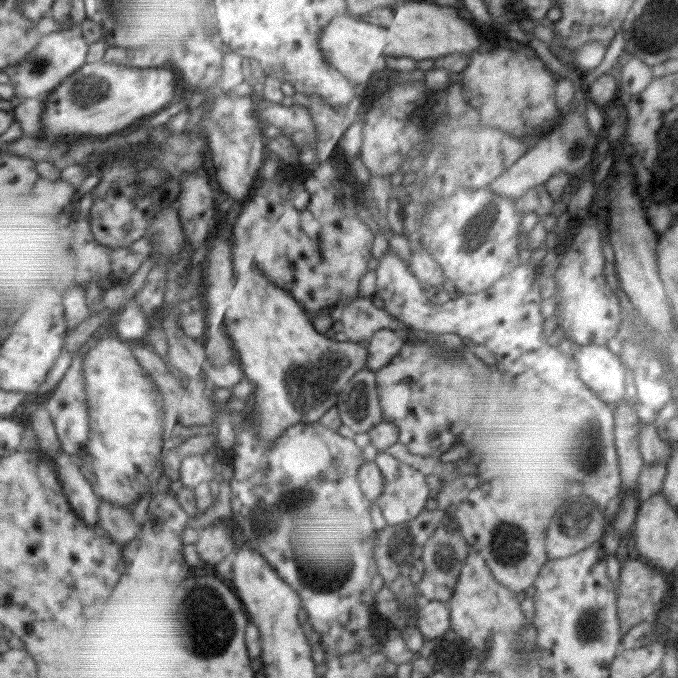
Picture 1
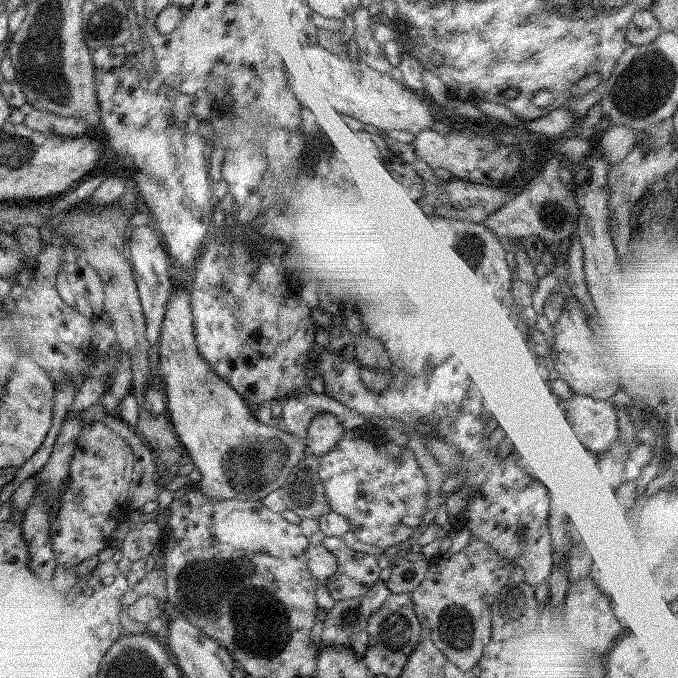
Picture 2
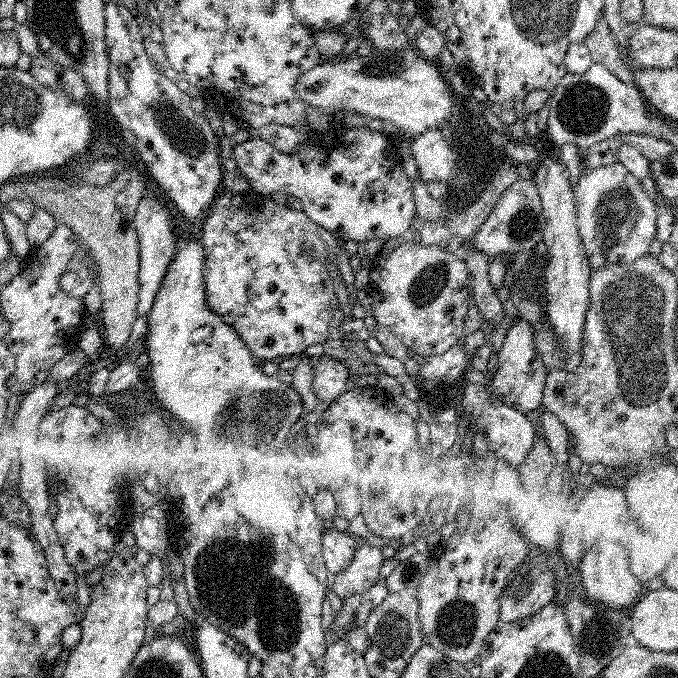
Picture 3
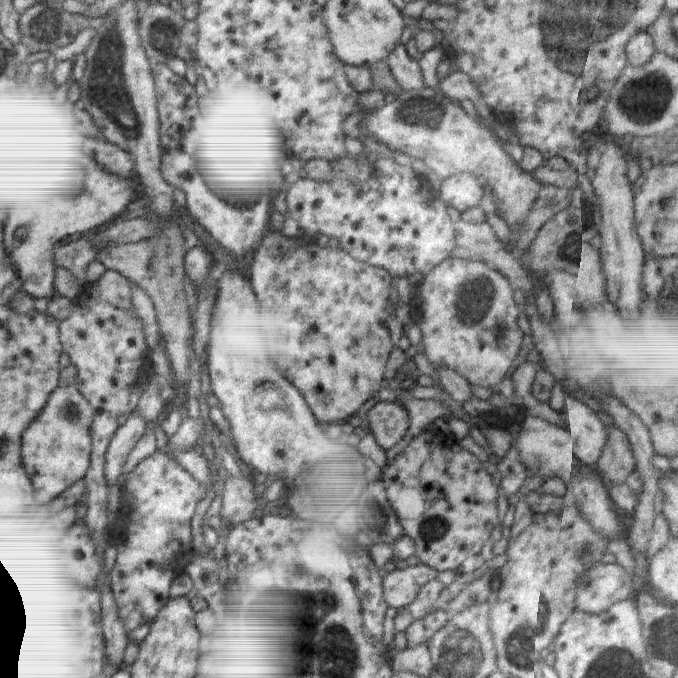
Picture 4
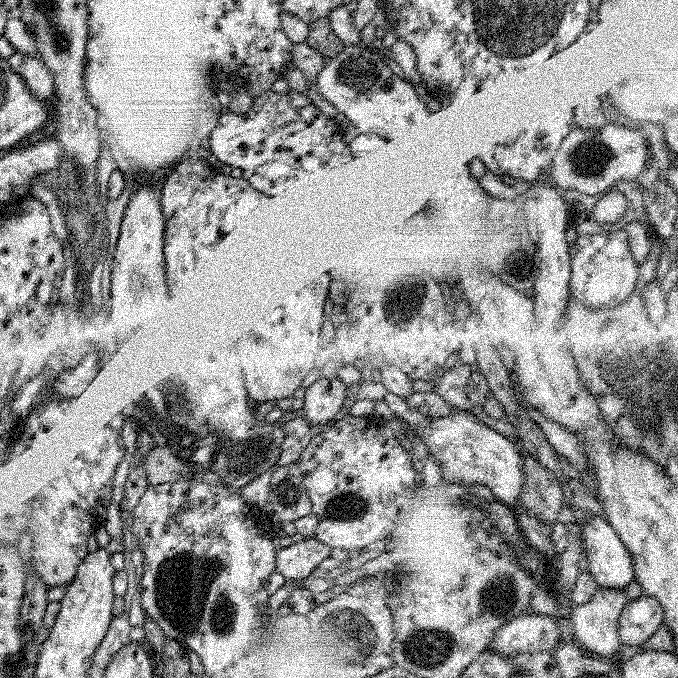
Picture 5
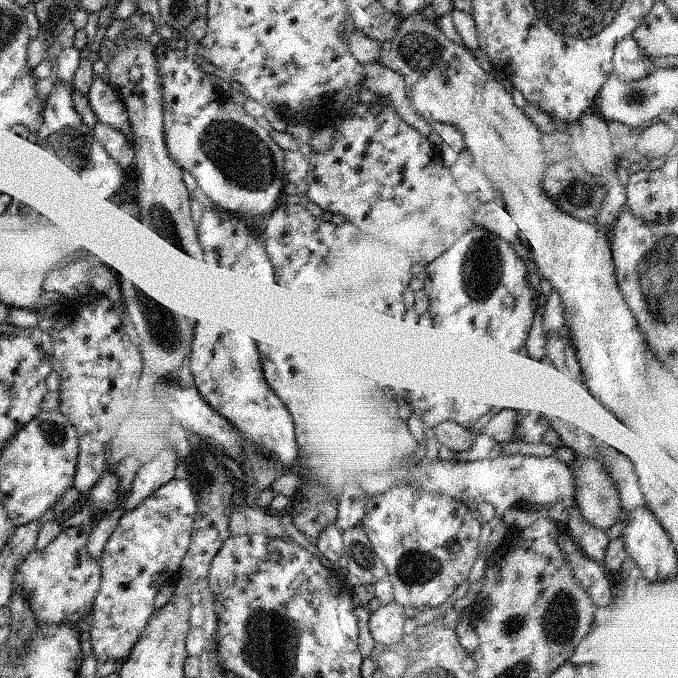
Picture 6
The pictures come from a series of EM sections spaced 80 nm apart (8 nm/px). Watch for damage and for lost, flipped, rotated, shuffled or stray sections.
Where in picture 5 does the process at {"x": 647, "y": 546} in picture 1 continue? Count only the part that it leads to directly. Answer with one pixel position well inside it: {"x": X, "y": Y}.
{"x": 597, "y": 624}

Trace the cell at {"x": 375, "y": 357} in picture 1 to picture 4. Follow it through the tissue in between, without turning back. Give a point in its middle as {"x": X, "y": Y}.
{"x": 388, "y": 421}

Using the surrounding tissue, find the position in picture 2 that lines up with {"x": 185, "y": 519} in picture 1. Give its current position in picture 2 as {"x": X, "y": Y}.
{"x": 123, "y": 585}

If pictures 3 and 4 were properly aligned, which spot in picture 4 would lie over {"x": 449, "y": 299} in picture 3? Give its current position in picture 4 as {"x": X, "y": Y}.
{"x": 501, "y": 320}

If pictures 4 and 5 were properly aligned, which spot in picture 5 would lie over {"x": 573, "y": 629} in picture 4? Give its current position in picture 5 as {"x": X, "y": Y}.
{"x": 481, "y": 673}

